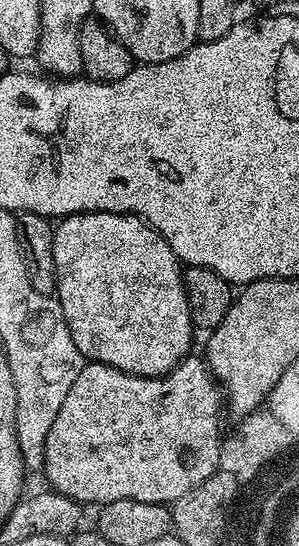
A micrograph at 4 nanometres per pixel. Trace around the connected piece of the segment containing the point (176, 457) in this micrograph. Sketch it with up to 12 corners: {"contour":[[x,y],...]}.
{"contour":[[203,358],[85,362],[50,433],[51,490],[171,505],[220,466]]}

